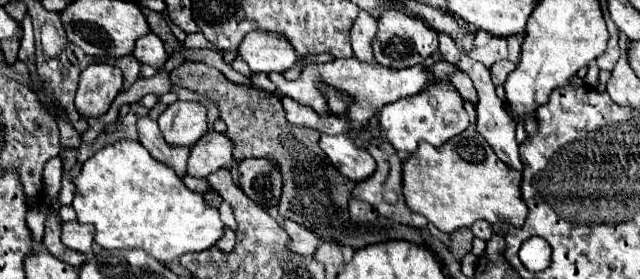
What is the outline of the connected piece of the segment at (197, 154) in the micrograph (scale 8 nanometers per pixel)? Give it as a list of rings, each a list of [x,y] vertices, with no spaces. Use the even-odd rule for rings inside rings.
[[[205,134],[189,154],[187,174],[195,178],[205,178],[219,168],[231,168],[231,142],[225,134]]]

